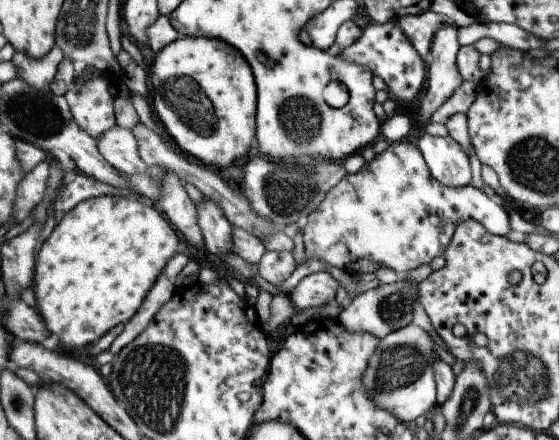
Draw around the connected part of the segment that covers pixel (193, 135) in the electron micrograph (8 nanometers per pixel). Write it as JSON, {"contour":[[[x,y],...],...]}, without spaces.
{"contour":[[[208,37],[178,38],[156,54],[149,70],[150,105],[159,127],[188,158],[213,171],[246,156],[254,138],[254,79],[251,68],[234,47]]]}

